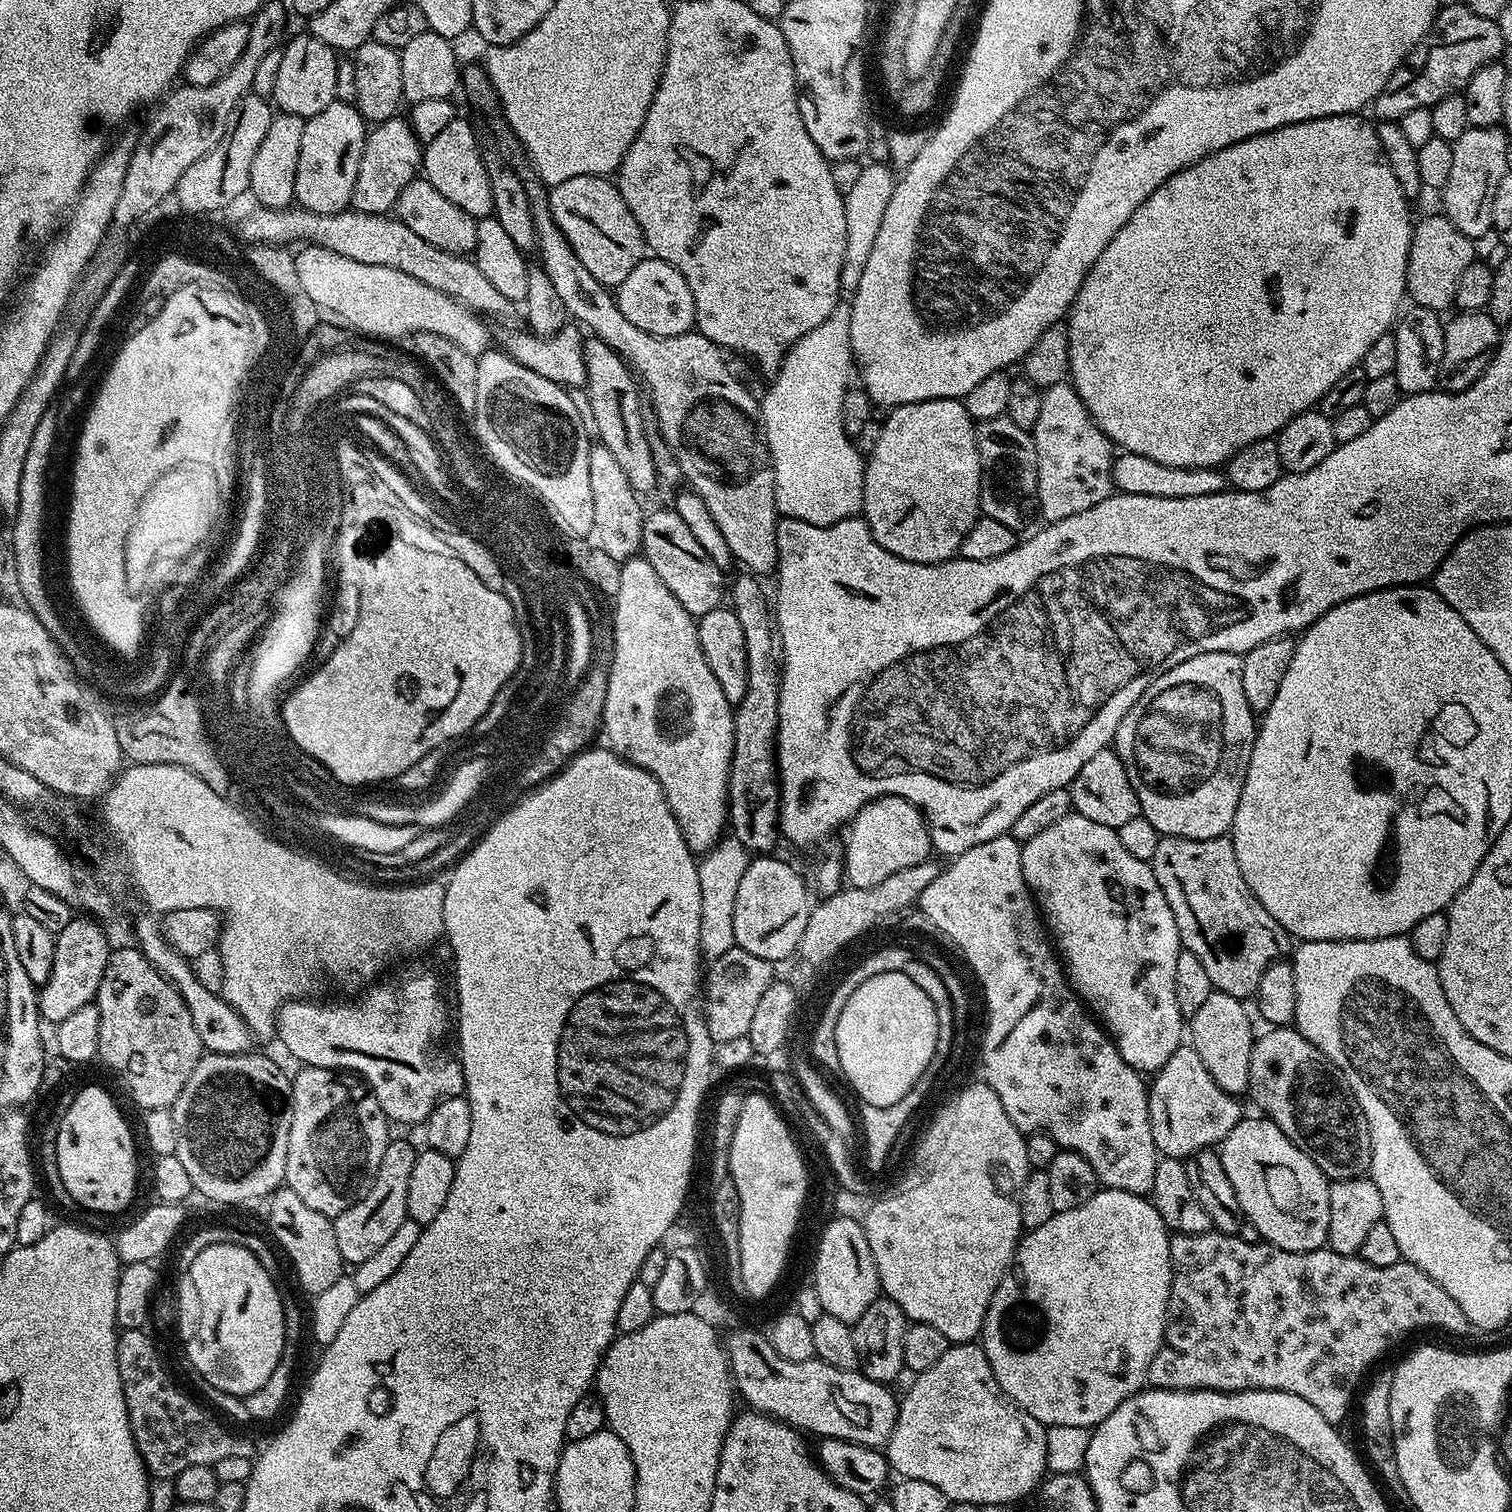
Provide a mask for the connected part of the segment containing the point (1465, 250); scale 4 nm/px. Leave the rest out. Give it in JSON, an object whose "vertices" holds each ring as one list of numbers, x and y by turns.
{"vertices":[[1443,214,1417,219,1412,230,1408,251,1407,295,1417,308,1429,308,1431,312,1443,313,1443,308,1452,308,1456,302,1458,277,1462,270,1477,259,1478,252,1472,249,1473,237,1462,234]]}

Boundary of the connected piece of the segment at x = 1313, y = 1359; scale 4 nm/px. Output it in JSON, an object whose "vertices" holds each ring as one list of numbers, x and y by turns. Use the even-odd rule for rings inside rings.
{"vertices":[[1215,1230,1202,1234,1175,1233,1170,1239,1170,1258,1172,1293,1168,1299,1168,1325,1164,1328,1164,1345,1158,1350,1158,1354,1154,1354,1154,1362,1150,1362,1147,1383,1152,1388,1171,1388,1173,1392,1187,1392,1190,1388,1210,1388,1214,1392,1244,1392,1247,1388,1261,1388,1298,1394,1298,1398,1306,1398,1306,1402,1310,1402,1310,1406,1314,1406,1314,1410,1318,1410,1318,1414,1322,1414,1326,1422,1340,1426,1348,1416,1348,1407,1351,1404,1353,1407,1354,1397,1361,1387,1360,1375,1399,1336,1404,1336,1415,1328,1441,1328,1444,1332,1464,1332,1470,1328,1466,1314,1462,1314,1462,1306,1458,1306,1458,1302,1454,1302,1454,1298,1450,1298,1450,1294,1446,1294,1446,1290,1442,1290,1442,1286,1438,1286,1434,1278,1407,1262,1394,1266,1370,1266,1370,1262,1360,1259,1359,1255,1343,1256,1327,1246,1309,1252,1291,1252,1275,1248,1267,1242,1242,1242,1238,1234,1227,1236,1225,1232]]}

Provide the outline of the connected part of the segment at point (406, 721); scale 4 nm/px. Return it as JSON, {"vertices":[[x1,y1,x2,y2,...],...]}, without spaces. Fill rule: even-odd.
{"vertices":[[394,544,374,555,366,566,365,577,360,608,356,611,356,619,351,621,347,629,348,637,345,640,343,637,330,654,330,658,315,669,313,676,306,677,292,693,287,693,284,701,284,724,288,728,290,740,304,751,301,753,318,762,332,764,332,772,336,772,336,776,344,776,344,780,357,780,360,786,367,786,375,780,395,781,424,755,433,755,434,745,438,741,442,740,448,744,453,736,462,737,462,726,472,726,482,719,494,702,495,696,518,670,523,652,511,602,503,591,490,590,490,586,486,586,486,582,482,582,482,578,478,578,478,574,474,574,474,570,470,570,470,566,463,564,455,554,432,556,411,546]]}

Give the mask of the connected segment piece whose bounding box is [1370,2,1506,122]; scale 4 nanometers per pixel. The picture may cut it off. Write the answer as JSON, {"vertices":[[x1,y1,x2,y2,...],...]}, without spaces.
{"vertices":[[1460,2,1450,5,1449,8,1448,5,1441,7,1436,14,1435,22,1432,23,1431,30,1420,39,1419,44,1410,53,1408,59,1397,66,1390,82,1386,82,1383,90,1376,95,1376,99,1370,105,1371,111,1376,111,1377,117,1375,119,1377,121,1394,120,1399,122,1403,116,1410,114,1410,110,1431,108,1442,98,1463,90,1470,82,1470,78,1482,65,1499,61,1501,59,1500,55,1504,51,1506,51,1506,45,1502,38,1502,30,1496,20,1482,18,1482,14,1474,14]]}

